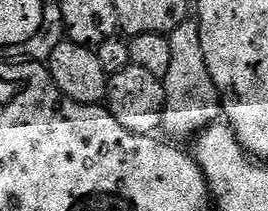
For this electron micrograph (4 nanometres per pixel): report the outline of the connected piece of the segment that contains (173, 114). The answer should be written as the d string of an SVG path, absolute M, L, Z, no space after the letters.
M187 19L168 36L172 47L172 63L168 66L168 75L161 78L166 96L161 128L166 131L165 136L170 139L178 139L174 137L194 139L223 116L222 96L218 93L216 83L212 83L212 75L208 75L208 63L204 63L204 47L200 47L197 20Z

